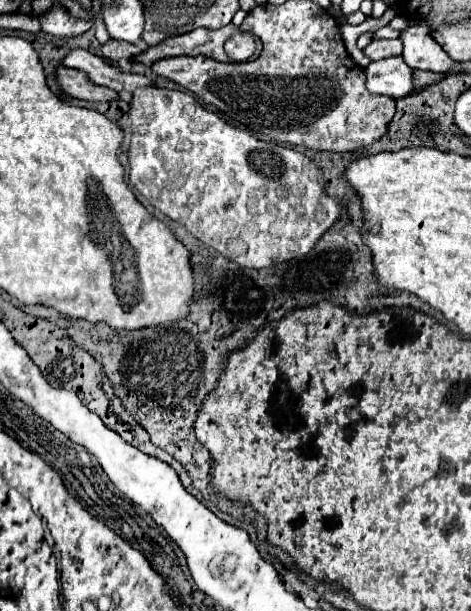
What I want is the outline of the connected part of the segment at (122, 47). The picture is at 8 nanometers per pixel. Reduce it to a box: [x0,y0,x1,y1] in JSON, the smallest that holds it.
[101,39,143,61]

